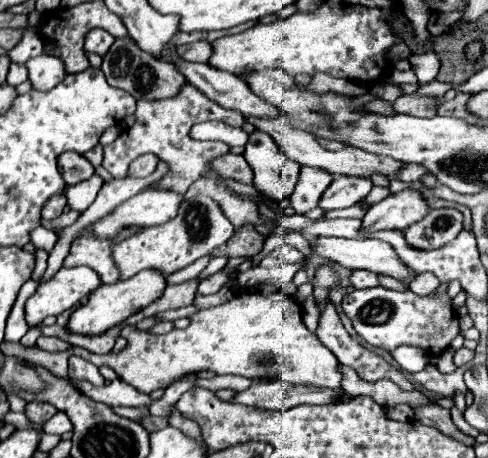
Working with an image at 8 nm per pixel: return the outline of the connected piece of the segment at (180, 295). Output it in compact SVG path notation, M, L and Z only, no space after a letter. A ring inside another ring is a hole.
M196 280L178 284L178 286L166 286L164 294L158 300L154 300L144 310L132 314L125 322L138 324L142 318L156 316L156 314L160 314L164 310L178 310L178 308L184 308L184 306L190 306L194 302L194 294L196 294Z

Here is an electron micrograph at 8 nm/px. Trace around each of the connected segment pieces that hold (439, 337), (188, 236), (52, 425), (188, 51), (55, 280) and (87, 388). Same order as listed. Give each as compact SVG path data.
M442 283L436 292L428 296L418 296L412 290L396 292L382 286L354 290L352 294L344 296L342 310L352 320L358 336L362 336L372 346L392 352L398 346L408 344L428 354L440 354L460 334L458 316L454 314L452 298L448 296L447 288L448 284Z
M208 198L184 200L174 220L152 228L142 228L142 232L138 232L136 236L130 236L128 240L114 244L112 258L120 272L120 280L132 278L140 270L158 270L160 274L168 276L186 268L194 260L208 256L214 248L224 244L232 236L232 232L234 226L228 224L228 218L224 218L220 208L216 208L212 200Z
M58 412L52 420L48 420L48 422L44 424L44 432L48 432L48 434L64 434L64 432L68 432L68 430L70 430L70 420L68 420L68 416L62 414L62 412Z
M192 42L186 46L178 46L180 58L188 62L208 62L212 56L212 44L210 42Z
M88 266L60 268L50 280L42 282L38 290L26 300L24 312L28 326L42 324L46 316L58 316L64 310L70 310L100 284L102 282L98 274Z
M120 378L104 386L94 386L90 382L80 382L80 380L72 380L72 382L76 382L76 388L80 388L86 396L90 396L96 402L104 402L108 406L146 406L148 408L154 402L148 394L138 392L136 388L132 388Z

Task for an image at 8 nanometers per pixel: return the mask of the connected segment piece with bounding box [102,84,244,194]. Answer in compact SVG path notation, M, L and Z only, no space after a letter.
M184 84L176 96L166 98L166 100L138 100L136 124L132 128L128 128L126 132L122 132L114 144L104 146L102 166L114 178L126 178L126 170L128 170L130 162L136 160L138 156L146 154L146 152L152 152L160 160L170 164L170 172L166 176L162 176L160 188L184 194L190 188L190 184L196 182L198 176L208 170L212 160L216 160L224 154L230 154L228 144L218 141L198 141L190 138L190 128L198 122L204 122L204 120L222 120L230 126L242 126L244 124L244 116L240 116L238 112L216 106L216 102L208 100L204 94L200 94L190 84Z

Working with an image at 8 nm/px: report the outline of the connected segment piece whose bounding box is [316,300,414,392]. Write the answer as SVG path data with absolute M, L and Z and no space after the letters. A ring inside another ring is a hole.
M328 300L326 304L324 304L324 308L322 308L322 314L320 314L320 322L318 322L318 330L316 330L316 336L322 340L322 344L324 346L328 346L328 350L332 350L334 352L334 356L338 358L338 362L340 364L346 364L346 366L350 366L350 368L354 368L356 372L358 372L358 376L362 378L362 380L366 380L366 382L378 382L378 380L392 380L394 384L398 384L402 390L414 390L414 386L406 380L406 376L400 372L400 370L396 370L394 366L390 366L386 360L382 360L380 356L376 356L374 352L370 352L370 350L366 350L366 348L362 348L348 332L346 332L346 328L342 326L342 322L340 322L340 316L338 316L338 312L336 312L336 306L334 306L334 302L332 300Z

